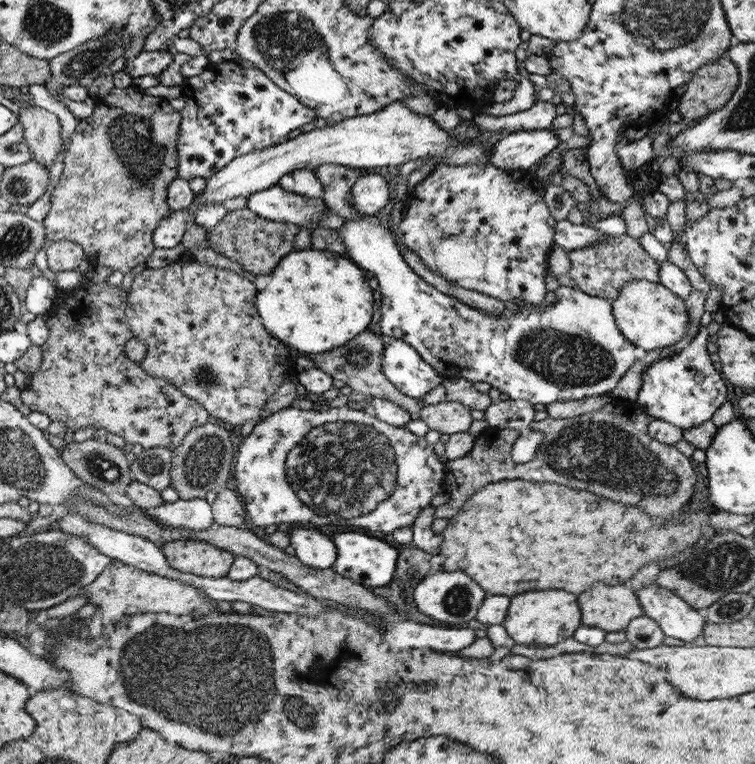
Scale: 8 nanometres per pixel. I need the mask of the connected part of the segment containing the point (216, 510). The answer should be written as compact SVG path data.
M225 487L218 489L210 509L213 522L219 526L246 525L244 506L235 496L235 492L230 489Z

